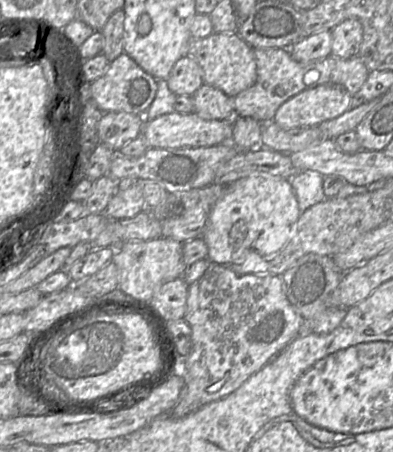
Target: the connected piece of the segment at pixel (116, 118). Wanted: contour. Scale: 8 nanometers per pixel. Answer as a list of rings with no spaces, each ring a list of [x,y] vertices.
[[[105,112],[98,123],[99,143],[119,151],[141,135],[144,115],[127,112]]]

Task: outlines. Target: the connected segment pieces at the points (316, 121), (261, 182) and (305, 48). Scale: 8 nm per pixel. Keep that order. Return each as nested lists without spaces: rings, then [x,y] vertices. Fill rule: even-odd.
[[[322,84],[285,101],[273,121],[283,129],[314,127],[351,108],[352,96],[340,85]]]
[[[254,173],[227,185],[226,192],[212,207],[201,237],[205,241],[207,258],[212,265],[228,265],[246,250],[254,250],[262,256],[278,253],[291,237],[301,214],[290,179],[268,173]]]
[[[320,31],[293,44],[289,52],[299,63],[312,63],[331,55],[331,48],[332,32]]]

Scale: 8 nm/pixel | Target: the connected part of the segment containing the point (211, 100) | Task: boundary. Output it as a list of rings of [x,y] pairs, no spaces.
[[[203,84],[194,94],[194,113],[205,120],[231,120],[234,117],[232,98],[221,90]]]

